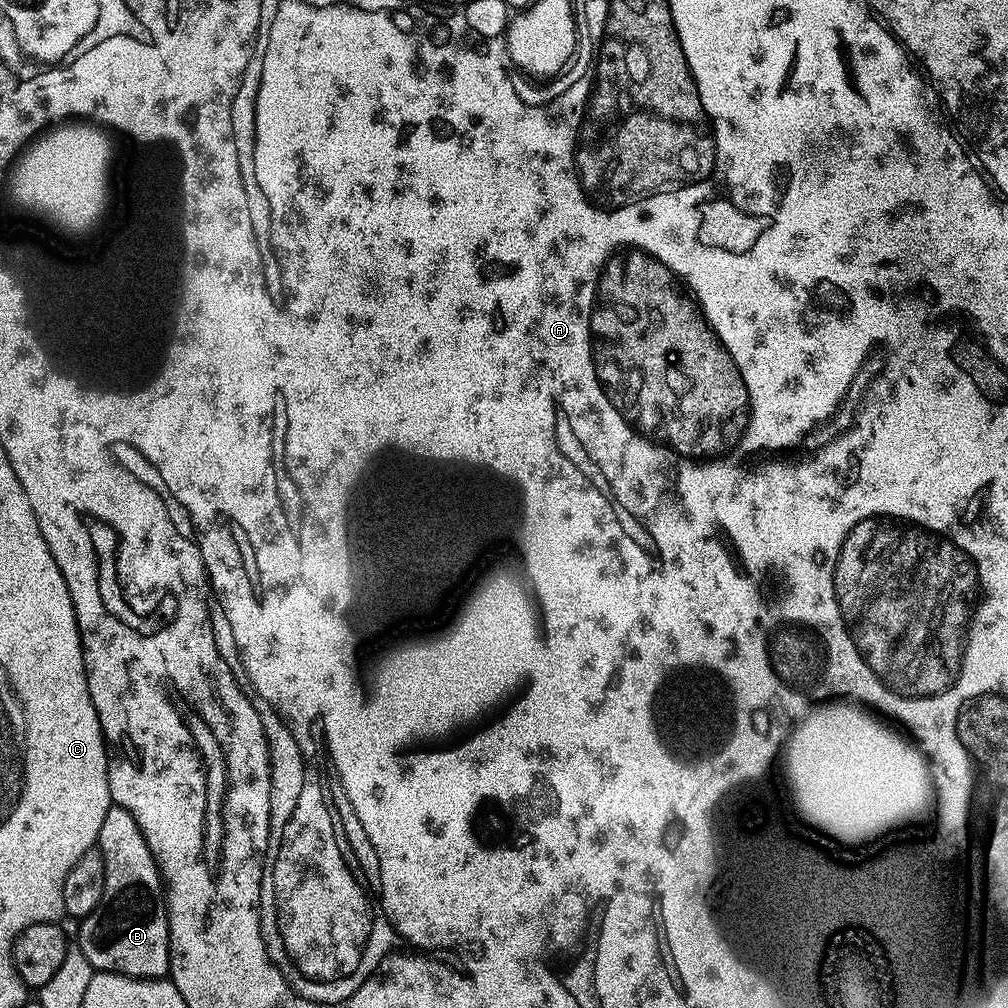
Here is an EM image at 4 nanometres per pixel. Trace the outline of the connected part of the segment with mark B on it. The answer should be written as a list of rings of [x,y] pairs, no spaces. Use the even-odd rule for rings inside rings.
[[[125,808],[106,810],[98,849],[104,857],[105,886],[97,908],[81,919],[78,945],[82,954],[101,972],[117,972],[140,980],[169,975],[168,906],[160,866],[134,818]]]

